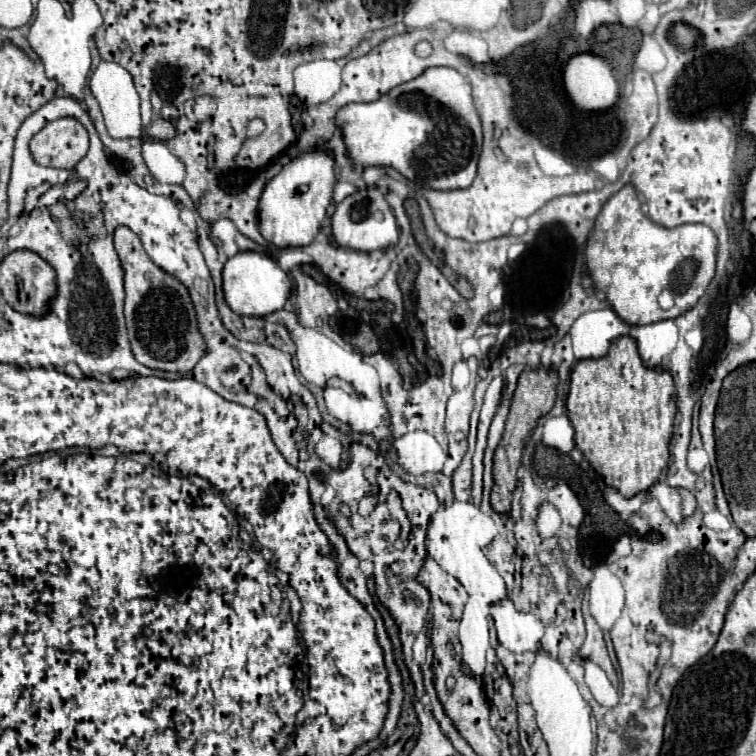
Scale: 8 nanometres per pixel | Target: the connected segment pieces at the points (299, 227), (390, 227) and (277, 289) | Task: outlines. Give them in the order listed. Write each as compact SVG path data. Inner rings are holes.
M310 150L292 162L288 162L266 186L258 204L258 230L278 248L308 246L320 232L326 210L332 202L332 190L336 184L334 158L324 150ZM298 186L306 186L304 194L294 194Z
M378 188L358 190L352 196L344 198L340 204L336 204L336 212L332 216L332 236L334 242L342 248L360 250L360 252L392 248L398 244L398 234L400 230L394 212Z
M240 252L224 264L222 270L222 288L224 288L224 300L230 306L232 312L238 316L268 316L276 310L282 310L288 302L288 294L294 288L292 278L278 268L278 264L260 252Z

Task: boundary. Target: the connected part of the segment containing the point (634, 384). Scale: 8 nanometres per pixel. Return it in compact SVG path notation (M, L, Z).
M632 336L616 338L608 354L602 358L578 360L570 374L570 392L566 400L572 426L576 430L576 446L590 460L592 468L604 476L604 482L614 486L622 496L632 498L638 492L646 492L664 472L670 460L670 436L676 416L676 390L668 370L648 368Z

